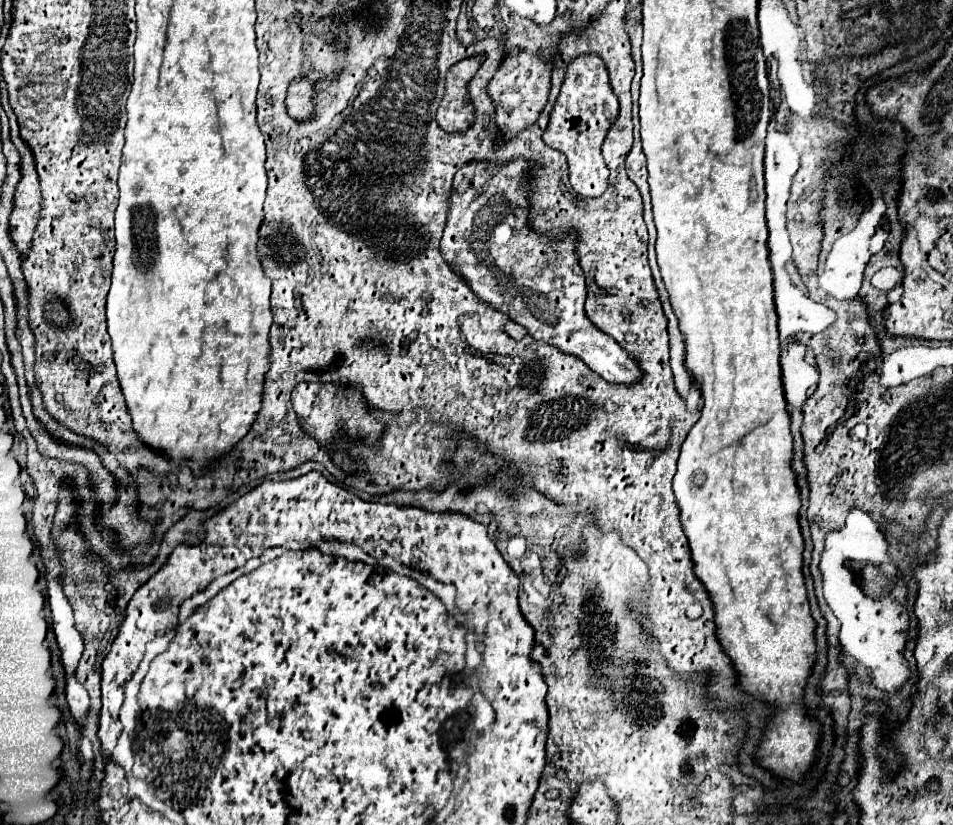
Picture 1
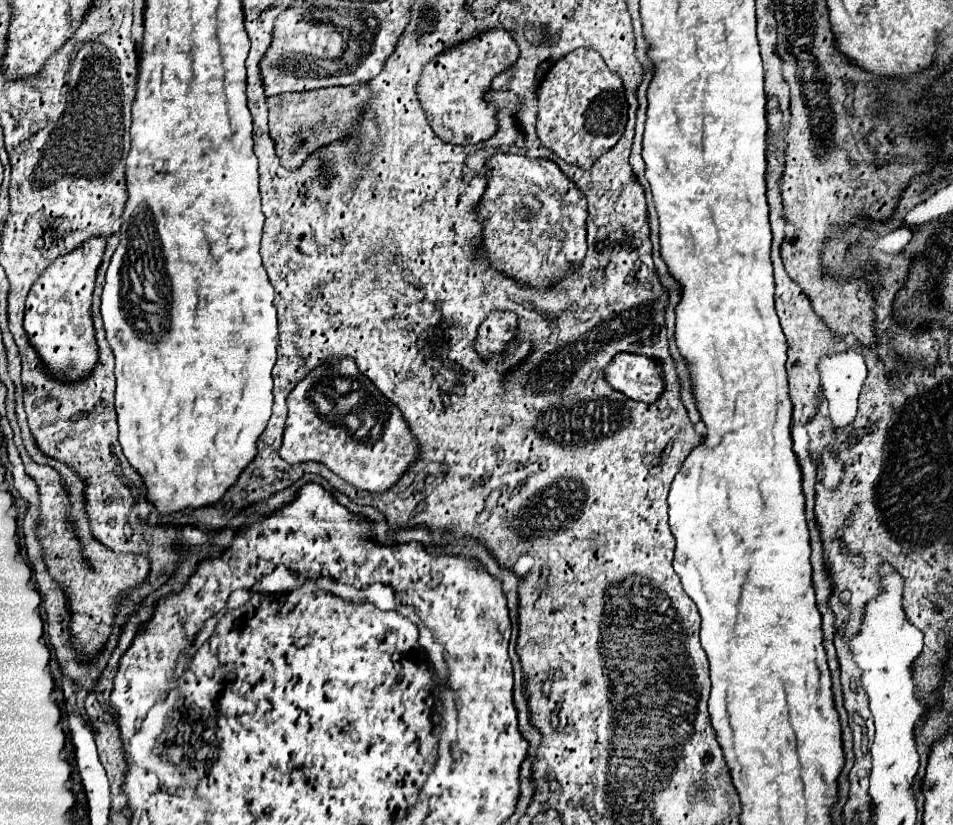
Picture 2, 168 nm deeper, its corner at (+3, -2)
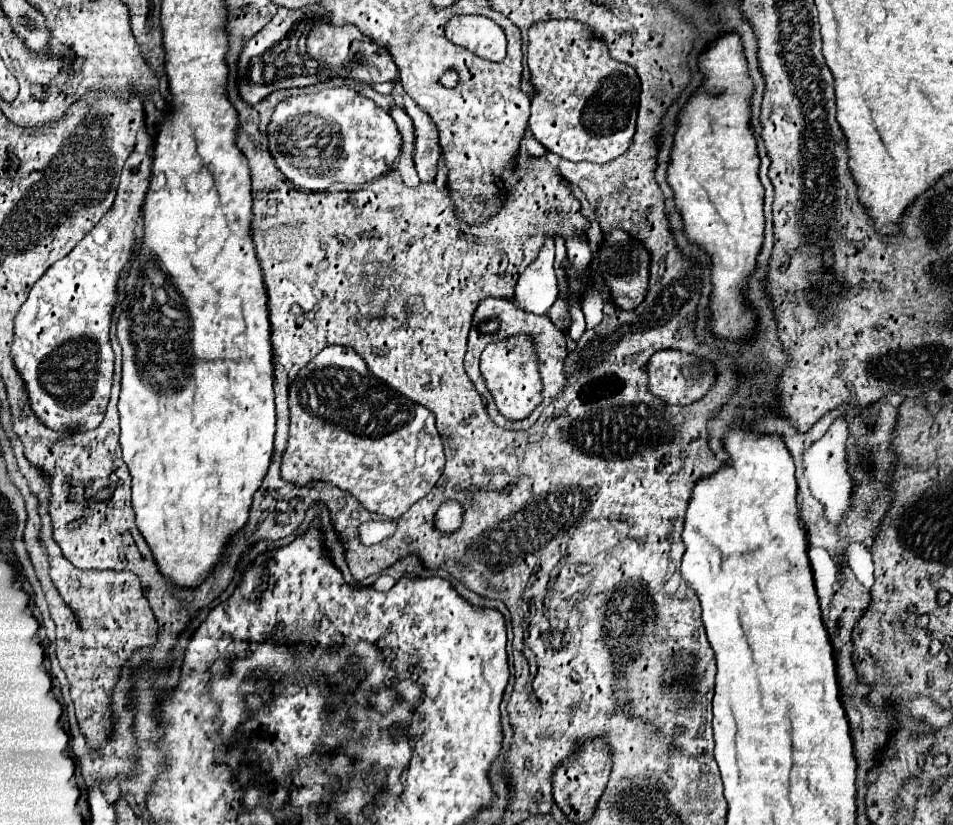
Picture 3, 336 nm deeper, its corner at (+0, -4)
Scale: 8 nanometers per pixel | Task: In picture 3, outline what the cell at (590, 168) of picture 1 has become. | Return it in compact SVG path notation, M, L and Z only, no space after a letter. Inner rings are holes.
M574 20L536 22L530 26L526 58L530 66L530 86L534 90L528 126L544 148L572 162L588 160L596 164L606 164L628 150L634 136L640 94L640 80L632 66L610 58L606 44L600 38L594 38L594 34L586 30L582 22Z

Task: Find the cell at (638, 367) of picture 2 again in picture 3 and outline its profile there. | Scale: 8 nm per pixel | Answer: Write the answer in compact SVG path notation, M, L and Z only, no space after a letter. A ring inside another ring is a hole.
M662 350L662 352L656 352L650 362L648 362L648 390L662 398L666 404L690 404L694 400L700 400L710 384L712 384L712 378L714 378L714 368L704 362L702 358L696 358L692 354L682 354L678 350Z

